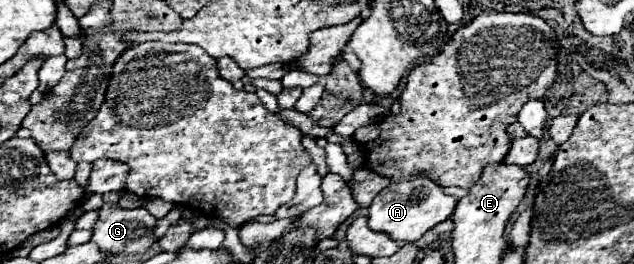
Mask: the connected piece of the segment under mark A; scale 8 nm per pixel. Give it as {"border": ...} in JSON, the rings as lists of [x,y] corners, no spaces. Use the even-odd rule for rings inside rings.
{"border":[[[417,177],[407,183],[391,183],[369,205],[369,229],[377,233],[387,233],[395,241],[413,243],[413,241],[419,241],[437,223],[449,219],[453,215],[455,205],[457,205],[457,199],[451,195],[445,195],[443,189],[429,177]],[[417,187],[423,187],[423,197],[421,195],[413,197]]]}

